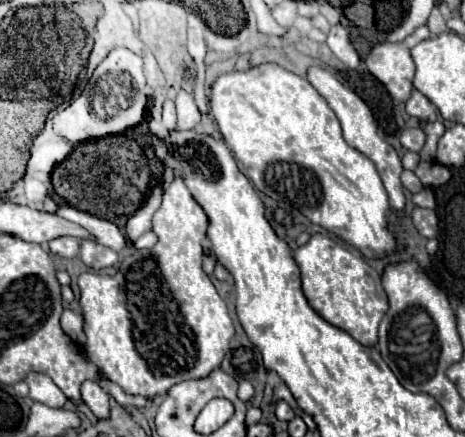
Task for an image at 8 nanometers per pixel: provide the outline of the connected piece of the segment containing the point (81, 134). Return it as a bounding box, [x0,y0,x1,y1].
[54,48,146,144]

